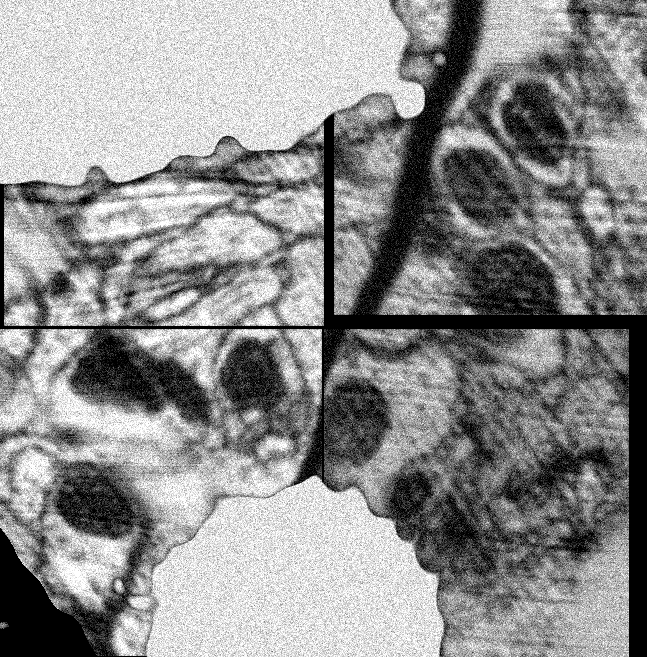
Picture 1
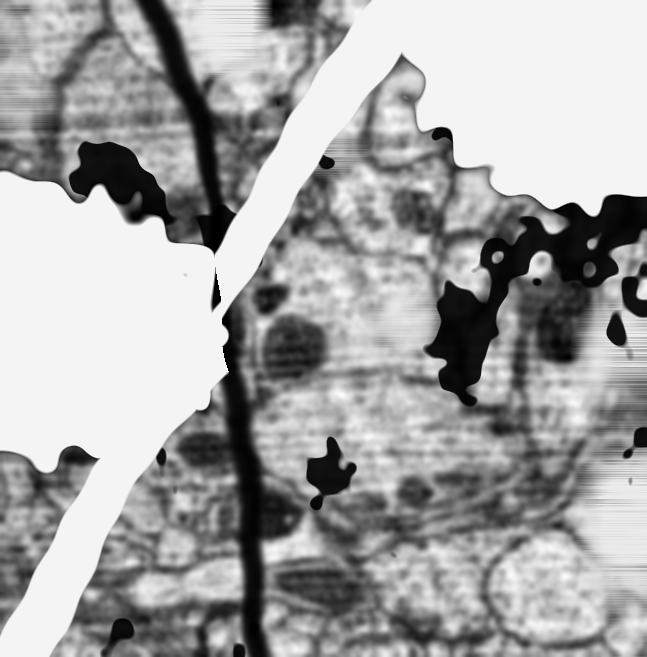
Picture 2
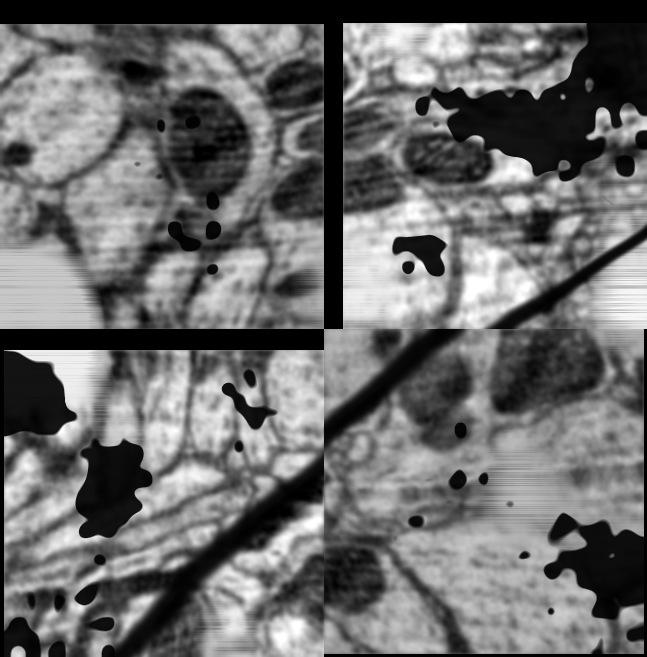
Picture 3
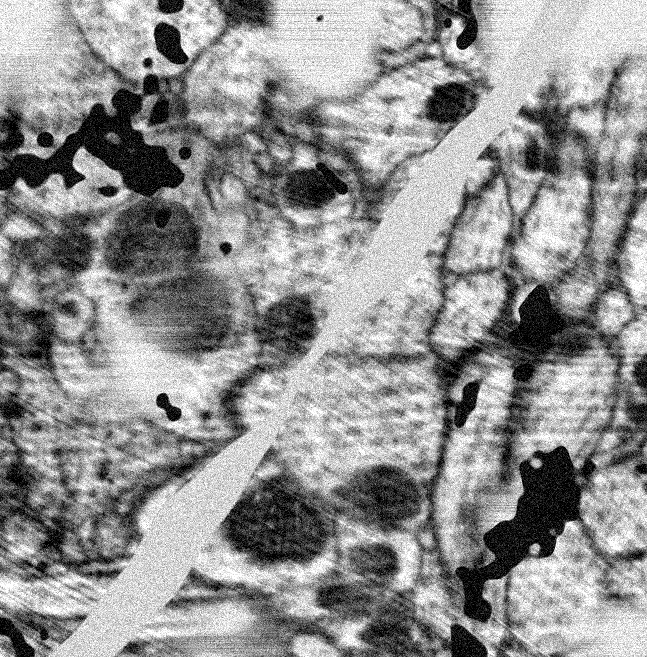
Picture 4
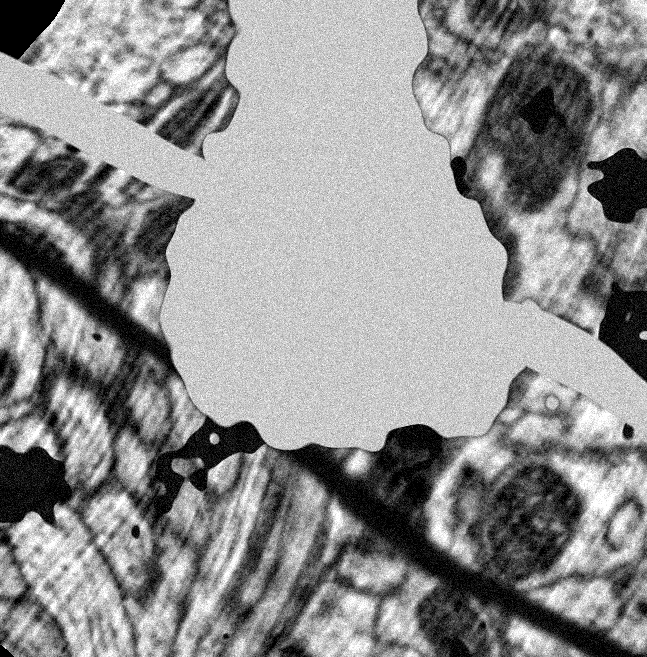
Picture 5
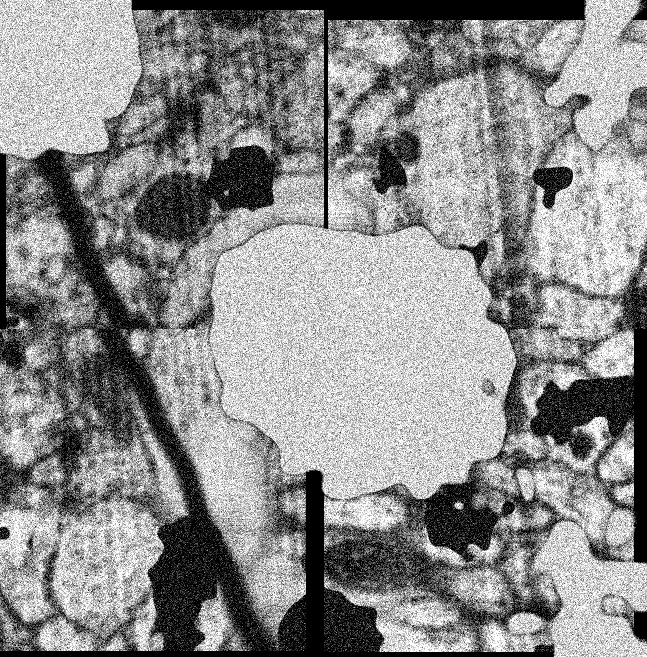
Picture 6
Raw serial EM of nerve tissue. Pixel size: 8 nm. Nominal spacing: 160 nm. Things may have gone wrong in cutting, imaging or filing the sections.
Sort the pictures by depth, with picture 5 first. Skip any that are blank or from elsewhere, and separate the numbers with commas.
5, 3, 1, 4, 2, 6

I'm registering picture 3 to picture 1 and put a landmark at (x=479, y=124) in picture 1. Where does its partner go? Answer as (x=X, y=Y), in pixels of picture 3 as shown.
(x=284, y=128)

